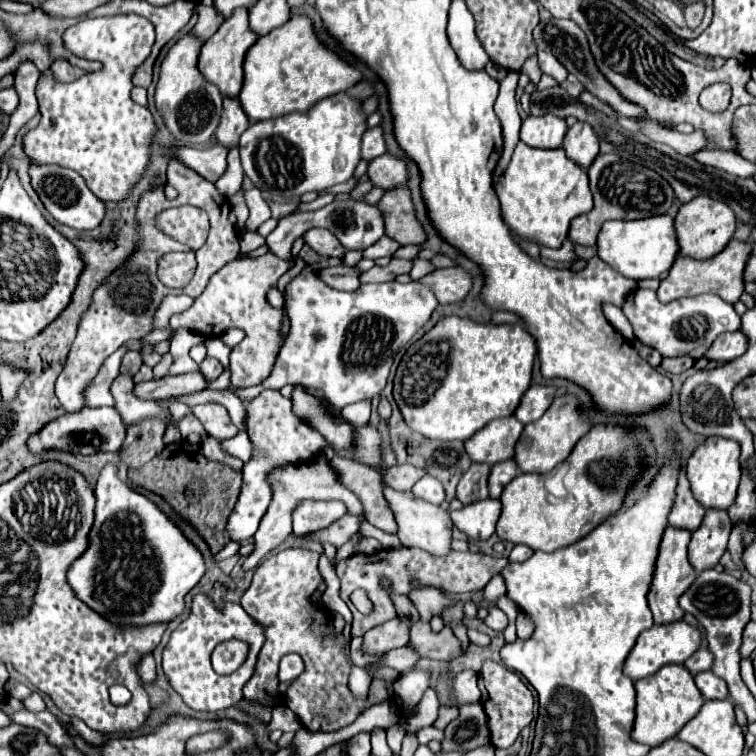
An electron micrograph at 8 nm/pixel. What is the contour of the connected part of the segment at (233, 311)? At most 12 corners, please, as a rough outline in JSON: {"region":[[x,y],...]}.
{"region":[[232,260],[170,326],[220,338],[230,384],[256,386],[280,352],[282,310],[268,290],[294,262]]}

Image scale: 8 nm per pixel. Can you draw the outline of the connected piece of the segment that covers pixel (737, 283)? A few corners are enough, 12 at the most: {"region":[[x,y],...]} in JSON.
{"region":[[740,240],[708,258],[678,256],[656,290],[660,302],[744,292],[750,244]]}

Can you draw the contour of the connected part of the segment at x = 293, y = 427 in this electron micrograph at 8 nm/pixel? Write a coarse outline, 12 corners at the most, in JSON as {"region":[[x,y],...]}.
{"region":[[278,390],[246,404],[254,456],[228,516],[234,542],[254,536],[274,466],[318,456],[326,440]]}

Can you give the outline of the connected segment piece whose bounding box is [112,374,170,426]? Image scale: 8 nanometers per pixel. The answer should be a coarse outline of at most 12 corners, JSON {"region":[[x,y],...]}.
{"region":[[132,376],[112,382],[114,408],[132,426],[166,418],[168,408],[132,396]]}

